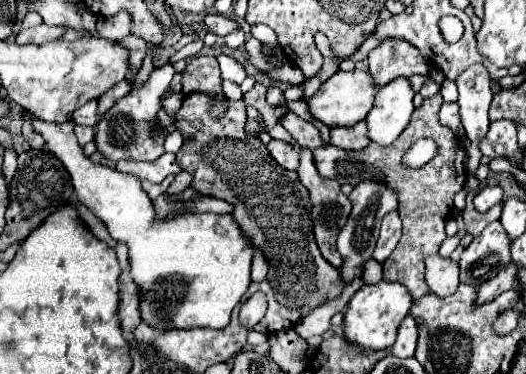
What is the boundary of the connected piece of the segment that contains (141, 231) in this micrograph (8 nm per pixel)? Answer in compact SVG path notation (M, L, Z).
M33 117L33 127L71 173L77 199L107 225L113 239L127 243L131 277L141 289L141 317L157 329L223 329L251 283L253 249L237 221L231 215L185 213L157 223L141 181L133 175L93 165L73 135L73 123L57 125Z

